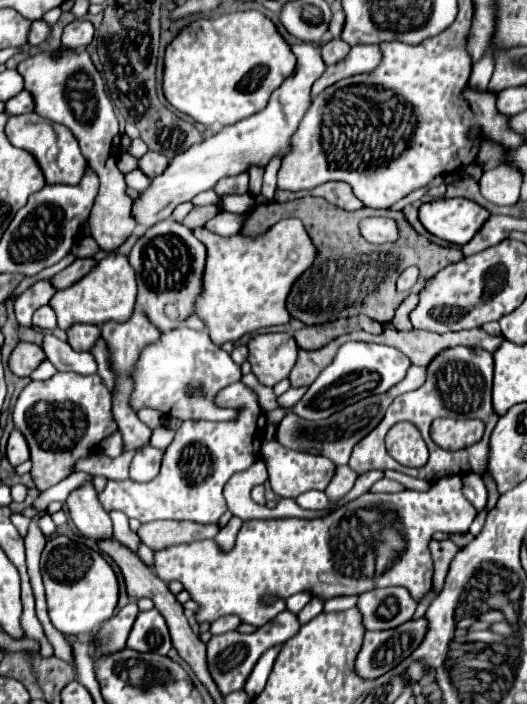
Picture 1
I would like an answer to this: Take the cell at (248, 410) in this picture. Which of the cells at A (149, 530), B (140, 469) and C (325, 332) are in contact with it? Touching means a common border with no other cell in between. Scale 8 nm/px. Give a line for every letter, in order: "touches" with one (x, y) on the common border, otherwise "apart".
A: touches (180, 519)
B: touches (154, 477)
C: apart

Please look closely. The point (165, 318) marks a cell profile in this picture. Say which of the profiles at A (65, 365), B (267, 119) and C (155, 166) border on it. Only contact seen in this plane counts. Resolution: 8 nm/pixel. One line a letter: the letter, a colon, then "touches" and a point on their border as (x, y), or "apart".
A: apart
B: touches (153, 224)
C: apart

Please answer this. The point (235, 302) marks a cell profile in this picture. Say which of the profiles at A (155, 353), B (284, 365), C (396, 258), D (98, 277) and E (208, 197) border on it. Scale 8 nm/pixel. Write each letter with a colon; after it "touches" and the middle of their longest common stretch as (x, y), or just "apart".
A: touches (211, 339)
B: touches (259, 331)
C: touches (304, 271)
D: apart
E: apart

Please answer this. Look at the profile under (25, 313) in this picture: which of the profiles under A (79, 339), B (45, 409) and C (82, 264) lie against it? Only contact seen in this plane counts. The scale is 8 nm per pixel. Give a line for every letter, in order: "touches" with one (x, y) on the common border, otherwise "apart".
A: apart
B: apart
C: touches (53, 284)

